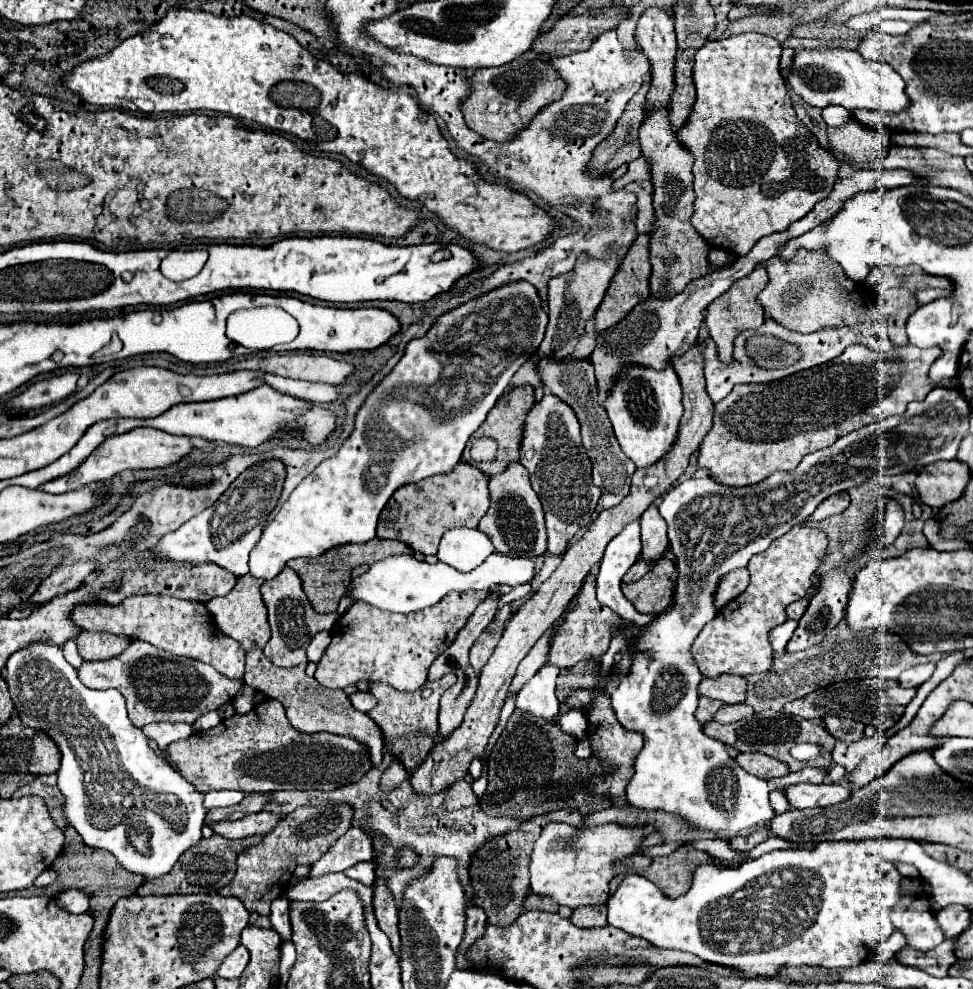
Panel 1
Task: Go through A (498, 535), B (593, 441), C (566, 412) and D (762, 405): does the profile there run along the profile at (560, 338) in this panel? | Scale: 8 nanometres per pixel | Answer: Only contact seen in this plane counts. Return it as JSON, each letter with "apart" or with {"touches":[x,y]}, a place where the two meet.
{"A":"apart","B":{"touches":[551,357]},"C":"apart","D":"apart"}

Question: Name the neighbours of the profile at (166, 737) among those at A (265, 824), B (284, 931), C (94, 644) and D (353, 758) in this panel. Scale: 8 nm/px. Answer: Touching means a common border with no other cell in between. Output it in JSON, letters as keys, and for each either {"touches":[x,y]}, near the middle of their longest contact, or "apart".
{"A":"apart","B":"apart","C":"apart","D":{"touches":[176,740]}}

